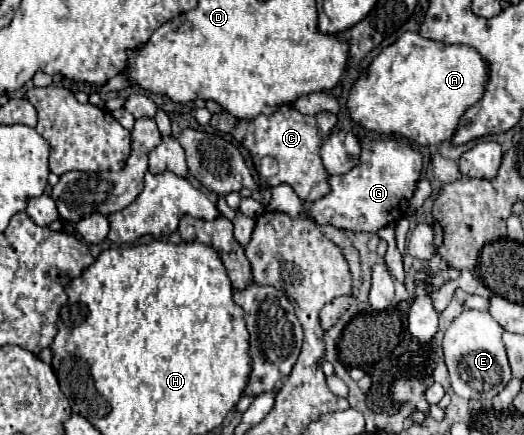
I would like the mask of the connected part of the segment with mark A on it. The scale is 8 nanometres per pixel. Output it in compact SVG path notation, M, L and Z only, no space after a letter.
M407 31L407 33L403 33L395 43L391 43L389 47L385 47L385 49L373 59L373 63L371 63L369 69L367 69L367 75L361 77L361 79L353 85L351 95L349 95L349 101L347 101L347 107L349 107L351 119L357 121L357 123L361 123L363 127L367 127L367 129L371 129L371 131L379 131L379 133L385 133L385 135L389 135L389 133L399 133L399 135L403 135L403 137L407 137L407 139L411 139L411 141L415 141L415 143L419 143L419 145L423 145L423 147L431 147L431 145L439 145L439 143L443 143L443 141L449 141L449 139L453 137L453 133L457 131L457 125L459 125L461 117L465 115L465 111L471 109L473 105L477 105L477 101L481 101L481 97L485 95L485 85L487 85L487 83L489 83L489 63L487 63L487 61L481 57L481 53L477 53L477 49L473 49L471 45L445 45L445 43L439 43L439 41L433 41L433 39L425 39L425 37L421 37L419 33Z

